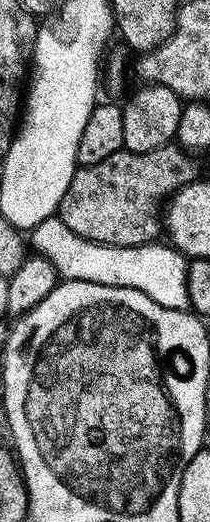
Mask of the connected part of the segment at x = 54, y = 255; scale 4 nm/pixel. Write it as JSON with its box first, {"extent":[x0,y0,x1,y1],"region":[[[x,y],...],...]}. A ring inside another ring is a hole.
{"extent":[29,217,191,311],"region":[[[57,217],[41,221],[29,232],[29,243],[54,265],[64,280],[80,279],[110,287],[128,287],[145,293],[157,305],[174,311],[185,311],[191,306],[187,288],[187,263],[174,247],[162,242],[146,243],[140,247],[110,247],[77,237]]]}

